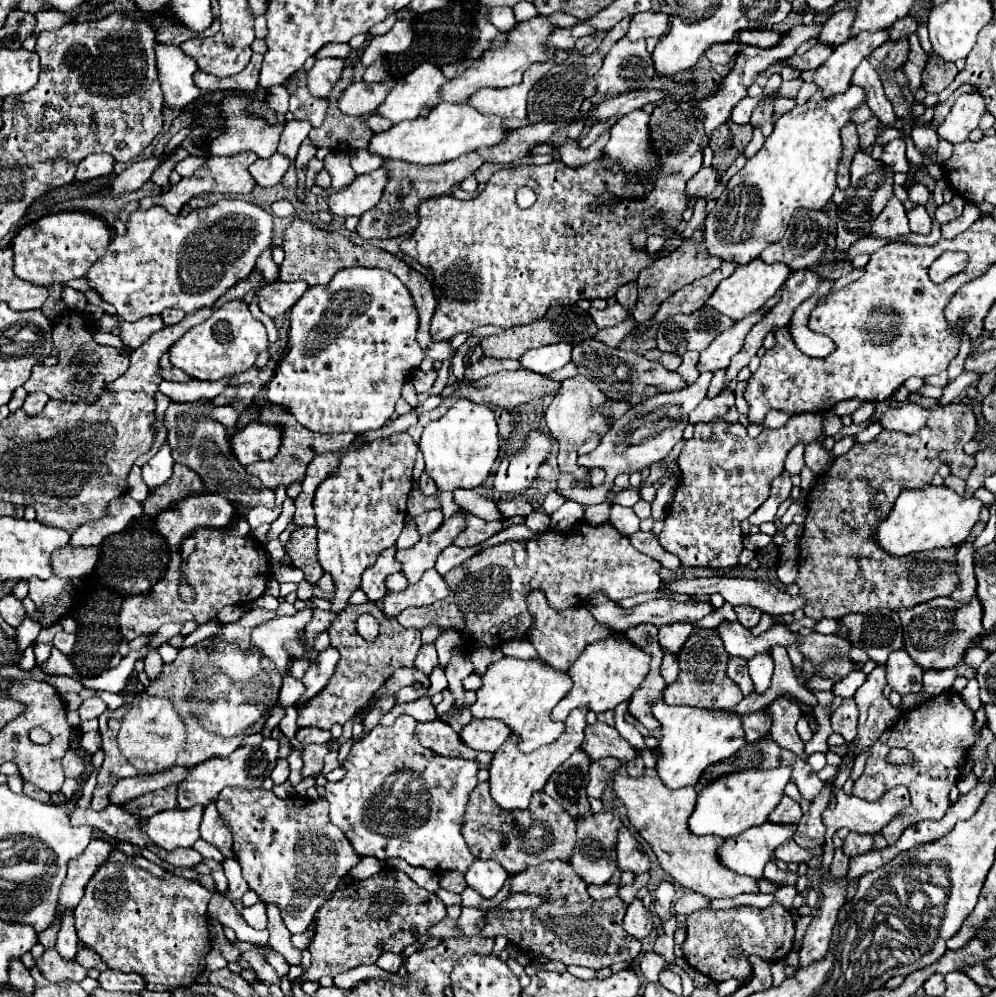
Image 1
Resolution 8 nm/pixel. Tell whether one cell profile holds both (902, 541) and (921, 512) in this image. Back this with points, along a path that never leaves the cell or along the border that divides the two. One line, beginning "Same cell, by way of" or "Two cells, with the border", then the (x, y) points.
Same cell, by way of (911, 527)

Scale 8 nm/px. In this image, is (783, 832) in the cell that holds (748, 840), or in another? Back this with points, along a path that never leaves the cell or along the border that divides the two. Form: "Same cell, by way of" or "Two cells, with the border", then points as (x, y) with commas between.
Same cell, by way of (765, 833)

